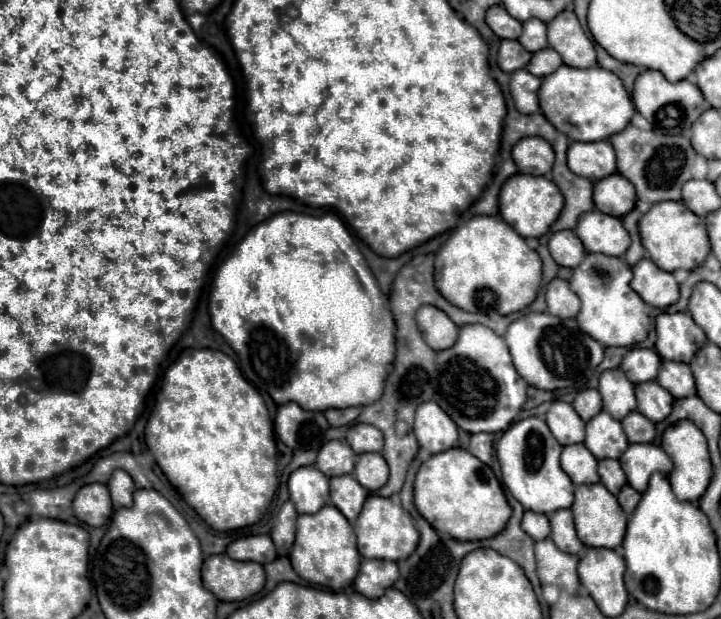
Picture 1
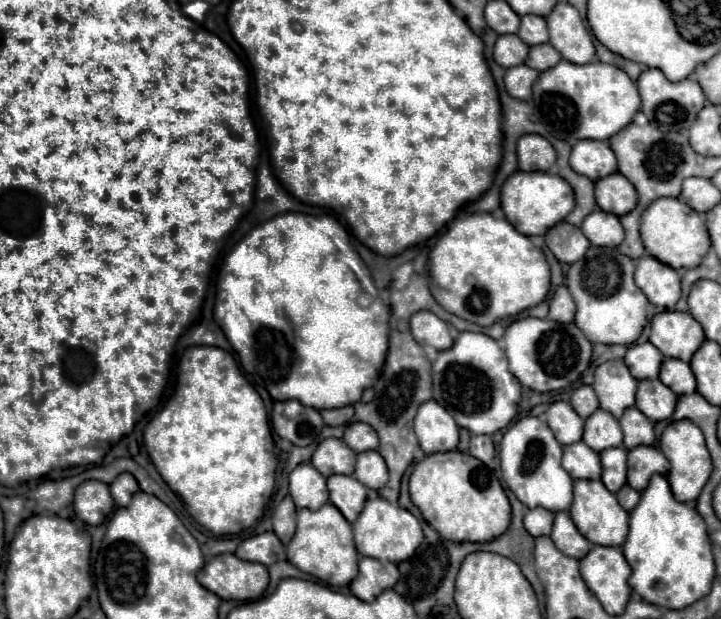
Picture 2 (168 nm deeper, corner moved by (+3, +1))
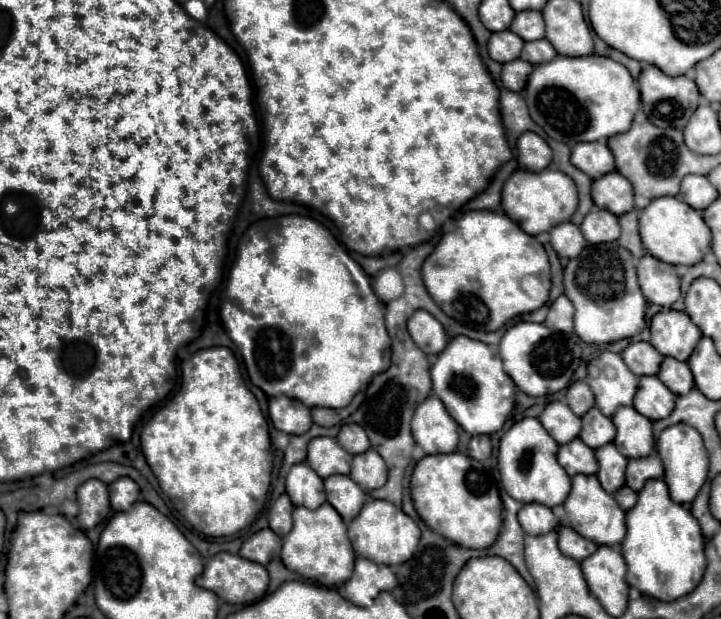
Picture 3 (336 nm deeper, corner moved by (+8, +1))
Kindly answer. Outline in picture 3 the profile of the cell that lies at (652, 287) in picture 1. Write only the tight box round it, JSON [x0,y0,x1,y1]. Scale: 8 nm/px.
[638,254,680,308]

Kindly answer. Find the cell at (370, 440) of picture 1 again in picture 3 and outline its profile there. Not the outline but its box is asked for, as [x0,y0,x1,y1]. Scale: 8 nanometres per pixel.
[336,424,370,454]

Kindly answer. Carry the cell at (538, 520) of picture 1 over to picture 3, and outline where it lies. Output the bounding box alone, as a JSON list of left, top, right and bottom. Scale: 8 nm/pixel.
[518,502,558,534]

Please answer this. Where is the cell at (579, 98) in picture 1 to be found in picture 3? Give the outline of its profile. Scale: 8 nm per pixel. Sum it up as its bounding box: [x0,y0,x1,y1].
[524,54,640,146]

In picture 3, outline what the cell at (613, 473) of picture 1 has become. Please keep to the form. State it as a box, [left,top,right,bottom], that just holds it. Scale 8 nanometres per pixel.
[596,444,626,492]

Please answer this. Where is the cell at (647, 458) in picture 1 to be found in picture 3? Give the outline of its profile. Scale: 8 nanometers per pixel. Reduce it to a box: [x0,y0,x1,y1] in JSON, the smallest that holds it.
[626,454,662,492]

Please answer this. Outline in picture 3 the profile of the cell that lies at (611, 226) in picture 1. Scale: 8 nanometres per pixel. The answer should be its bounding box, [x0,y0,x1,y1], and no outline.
[582,208,620,244]

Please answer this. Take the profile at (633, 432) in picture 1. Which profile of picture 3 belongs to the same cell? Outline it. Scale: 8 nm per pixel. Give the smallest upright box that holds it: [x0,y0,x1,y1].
[612,406,654,458]

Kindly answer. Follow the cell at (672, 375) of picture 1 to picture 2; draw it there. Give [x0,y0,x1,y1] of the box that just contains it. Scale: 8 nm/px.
[659,358,695,394]

